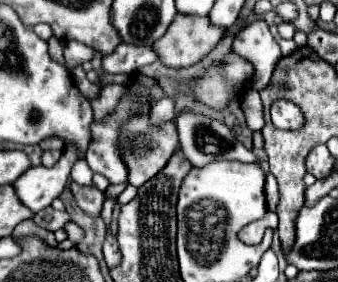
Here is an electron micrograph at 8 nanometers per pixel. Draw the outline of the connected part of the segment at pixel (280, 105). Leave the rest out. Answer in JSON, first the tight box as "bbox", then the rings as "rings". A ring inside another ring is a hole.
{"bbox":[272,100,304,130],"rings":[[[276,100],[272,104],[272,122],[276,128],[296,130],[302,126],[304,116],[296,104],[292,104],[288,100]]]}

